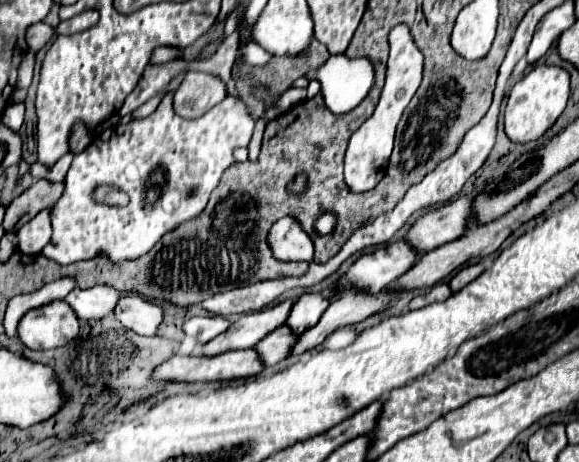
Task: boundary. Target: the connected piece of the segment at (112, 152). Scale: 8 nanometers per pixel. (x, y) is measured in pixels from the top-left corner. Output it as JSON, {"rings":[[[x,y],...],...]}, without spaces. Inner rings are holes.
{"rings":[[[168,91],[162,97],[156,111],[150,113],[148,117],[132,119],[126,127],[126,133],[124,133],[124,123],[118,123],[114,127],[100,131],[92,139],[92,143],[74,157],[66,175],[66,189],[60,201],[50,211],[54,233],[50,243],[42,249],[42,253],[48,259],[60,265],[68,265],[74,261],[92,259],[96,257],[96,253],[106,253],[112,261],[140,257],[148,249],[152,249],[152,245],[156,245],[156,241],[164,233],[196,217],[196,213],[204,209],[224,169],[228,169],[228,165],[234,163],[232,149],[248,145],[254,129],[254,119],[244,101],[228,95],[221,103],[214,105],[208,113],[204,113],[200,119],[186,121],[174,113],[172,99],[174,99],[174,91]],[[98,185],[110,185],[124,191],[130,197],[128,207],[96,203],[94,191]]]}

